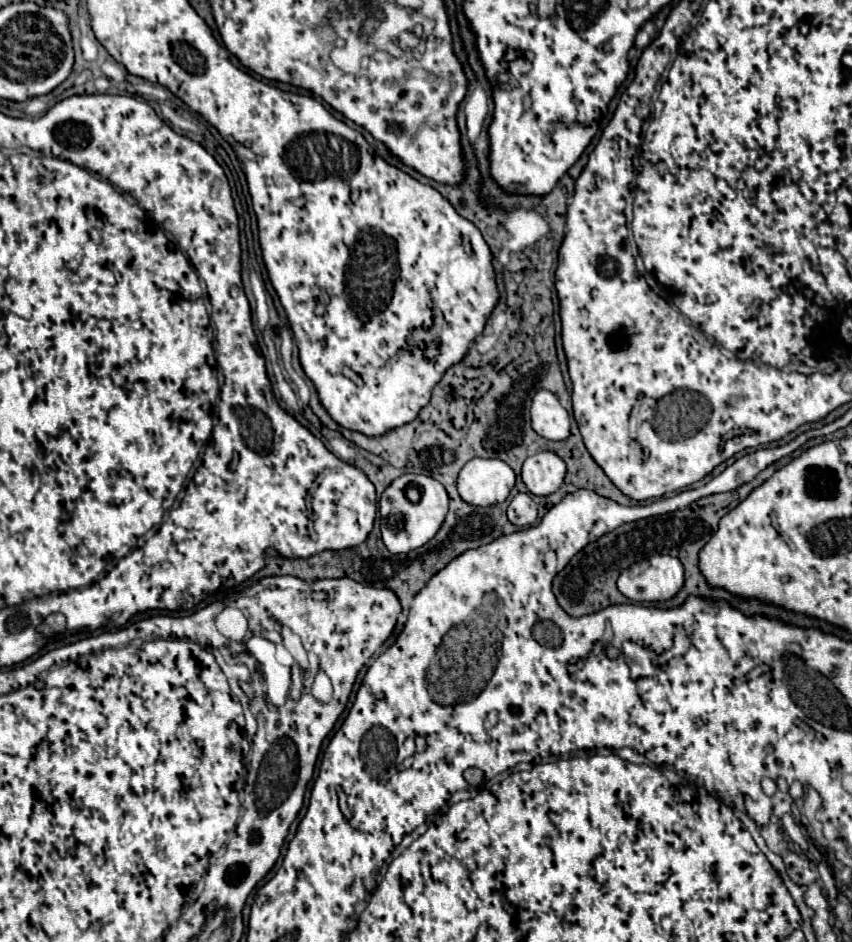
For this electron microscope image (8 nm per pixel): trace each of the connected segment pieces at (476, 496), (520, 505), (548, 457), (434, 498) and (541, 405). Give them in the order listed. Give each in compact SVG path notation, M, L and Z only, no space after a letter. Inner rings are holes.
M474 458L458 474L458 494L474 506L492 506L508 498L514 488L514 472L502 460Z
M516 494L508 506L508 520L514 526L532 526L538 518L538 508L528 494Z
M536 452L524 460L522 480L530 494L548 496L554 494L566 474L566 464L554 452Z
M404 474L404 476L396 478L380 496L382 542L392 554L412 552L434 538L434 534L440 530L446 514L448 514L448 492L438 480L434 480L430 476L422 476L422 474ZM410 484L414 484L420 490L420 502L416 502L416 504L412 504L406 498L406 488Z
M538 392L530 408L532 430L546 440L560 442L570 436L570 416L552 392Z

